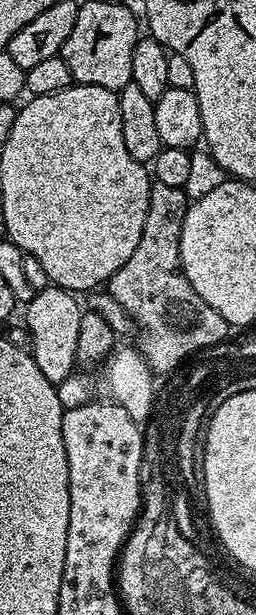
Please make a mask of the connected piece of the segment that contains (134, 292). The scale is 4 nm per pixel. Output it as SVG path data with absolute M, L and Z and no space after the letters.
M154 181L150 187L148 215L144 219L144 231L136 251L128 258L128 263L116 271L108 282L108 292L134 321L137 332L142 332L136 348L151 369L169 369L183 353L210 350L223 344L232 333L232 327L188 283L182 273L180 259L180 235L184 227L184 215L188 208L186 189L168 187L168 183Z

